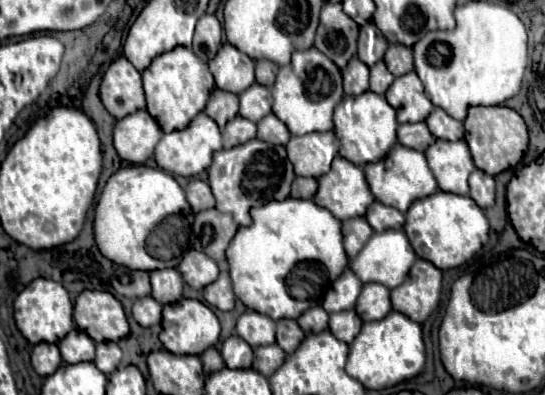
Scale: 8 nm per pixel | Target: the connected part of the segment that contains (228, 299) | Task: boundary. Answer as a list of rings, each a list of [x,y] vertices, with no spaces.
[[[221,268],[221,276],[213,284],[203,288],[203,298],[207,304],[211,304],[223,312],[235,308],[235,294],[231,288],[231,278],[229,278],[227,268]]]

